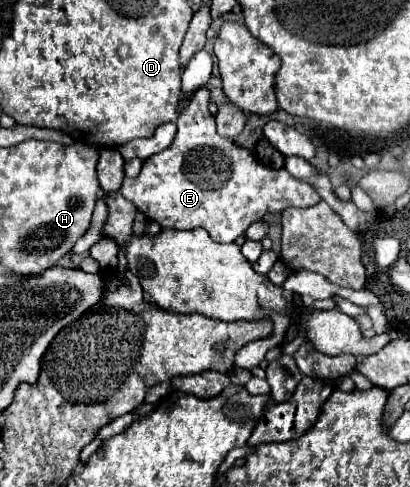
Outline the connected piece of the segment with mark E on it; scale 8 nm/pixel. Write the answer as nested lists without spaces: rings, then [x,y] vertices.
[[[196,92],[192,96],[186,110],[180,112],[176,128],[178,130],[172,144],[166,150],[146,158],[140,174],[134,180],[124,180],[120,188],[120,194],[130,200],[146,216],[146,220],[174,230],[194,230],[200,226],[216,242],[234,242],[246,232],[252,222],[262,220],[266,212],[282,212],[290,206],[310,208],[320,202],[318,192],[310,184],[292,178],[286,170],[270,170],[262,166],[254,160],[254,154],[250,150],[244,150],[232,140],[218,136],[214,116],[208,112],[208,92]]]

